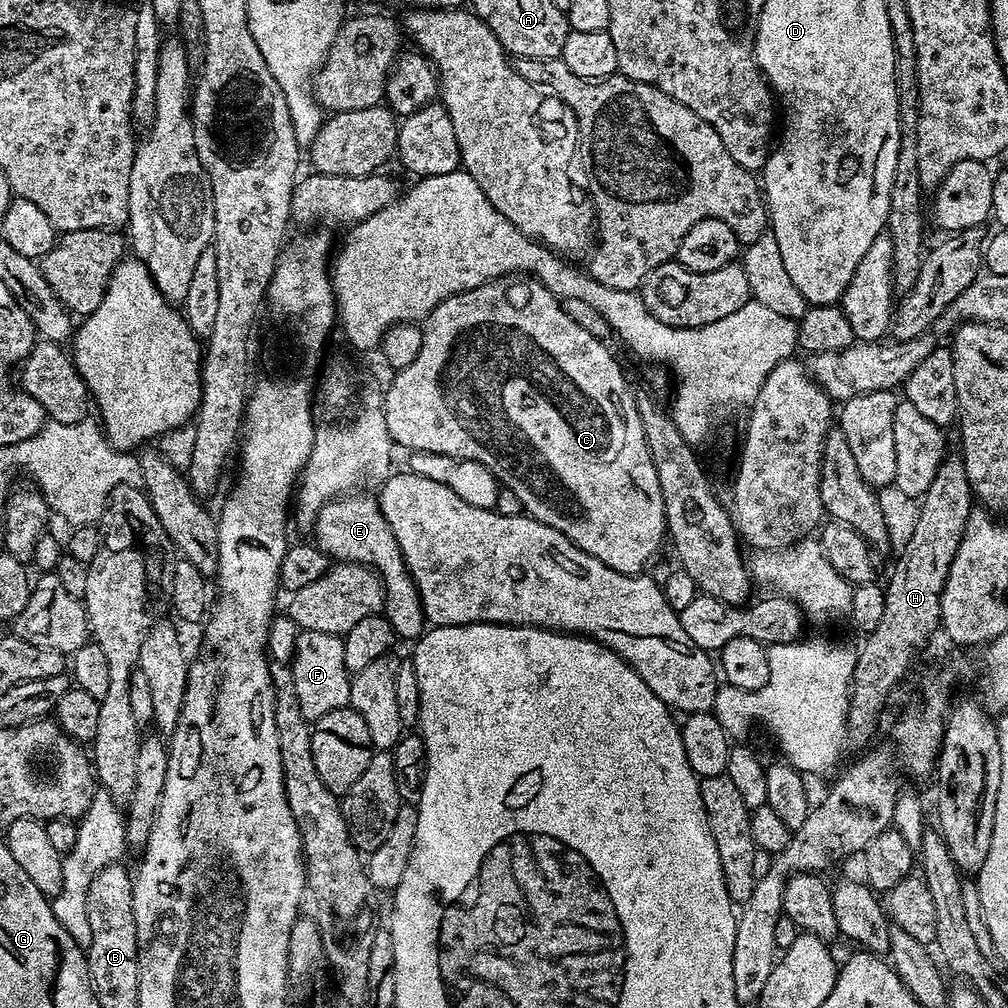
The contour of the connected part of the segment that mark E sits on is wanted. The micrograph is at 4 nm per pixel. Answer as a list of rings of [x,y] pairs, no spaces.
[[[345,494],[332,503],[322,506],[322,510],[316,515],[314,543],[333,561],[363,564],[380,577],[380,583],[384,585],[382,612],[388,617],[397,637],[404,639],[405,636],[409,642],[412,642],[424,635],[426,631],[424,607],[416,583],[402,558],[398,538],[394,536],[394,530],[390,530],[380,509],[379,499],[375,495]]]

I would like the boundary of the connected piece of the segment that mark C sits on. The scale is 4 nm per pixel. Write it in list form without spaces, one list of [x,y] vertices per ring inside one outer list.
[[[501,278],[499,280],[488,280],[482,286],[471,288],[465,292],[454,294],[450,298],[446,298],[442,303],[435,308],[432,313],[423,321],[422,327],[424,333],[422,334],[422,350],[418,350],[418,358],[414,358],[414,362],[410,362],[410,366],[399,369],[395,373],[396,376],[392,380],[392,385],[386,388],[384,392],[384,417],[386,418],[386,430],[390,430],[390,438],[393,445],[408,448],[409,453],[414,452],[429,452],[430,454],[438,454],[439,456],[453,456],[455,460],[473,460],[482,466],[490,469],[493,476],[503,487],[514,490],[514,494],[518,494],[518,498],[522,498],[522,506],[525,513],[531,516],[533,520],[549,524],[554,530],[558,530],[562,534],[566,534],[566,538],[570,538],[570,542],[574,542],[574,546],[578,546],[582,550],[586,550],[586,554],[590,554],[594,558],[598,558],[598,562],[602,562],[606,566],[610,566],[610,570],[618,570],[627,576],[635,576],[643,573],[644,568],[656,556],[656,551],[660,548],[660,543],[665,543],[666,533],[668,530],[668,523],[666,522],[666,514],[664,513],[664,503],[662,502],[662,490],[658,482],[658,474],[654,470],[654,462],[650,458],[650,450],[646,446],[646,438],[642,430],[642,418],[638,414],[638,406],[636,405],[636,398],[634,395],[634,388],[628,385],[628,380],[624,377],[624,372],[620,369],[618,361],[612,357],[612,352],[607,347],[609,346],[605,341],[600,340],[589,331],[584,330],[570,318],[570,314],[564,309],[563,303],[554,295],[550,294],[550,290],[546,286],[540,284],[539,280],[535,278]]]

